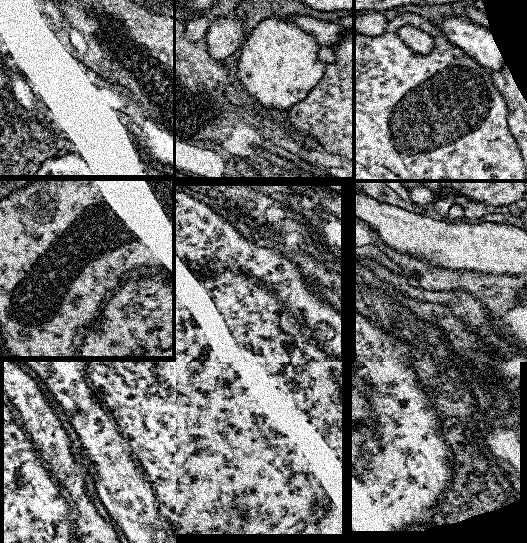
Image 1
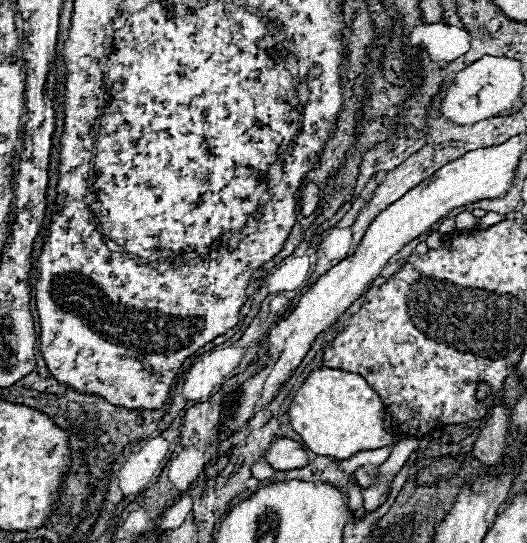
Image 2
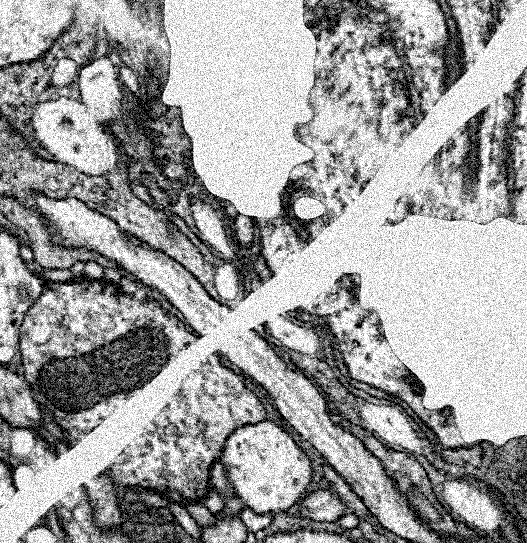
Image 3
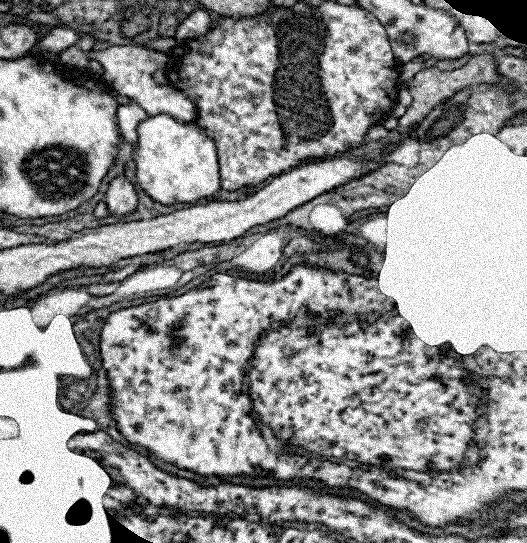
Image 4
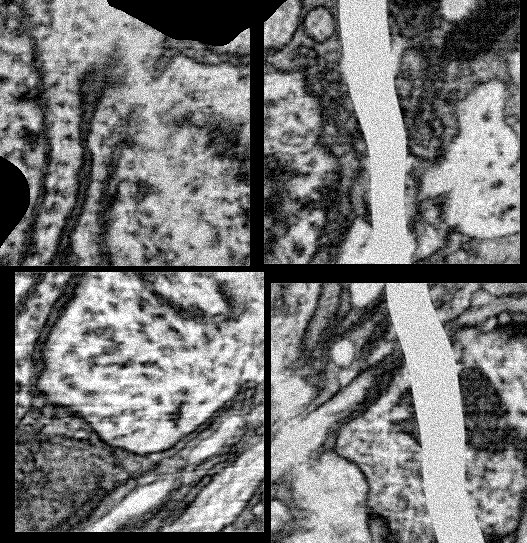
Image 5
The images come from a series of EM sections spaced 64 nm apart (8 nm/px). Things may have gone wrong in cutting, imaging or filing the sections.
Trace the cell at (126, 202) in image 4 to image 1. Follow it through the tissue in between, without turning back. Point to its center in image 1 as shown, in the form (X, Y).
(221, 39)

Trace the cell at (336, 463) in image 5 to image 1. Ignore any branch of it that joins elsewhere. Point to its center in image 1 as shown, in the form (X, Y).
(278, 61)

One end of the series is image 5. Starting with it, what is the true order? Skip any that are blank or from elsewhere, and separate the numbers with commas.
5, 4, 3, 2, 1

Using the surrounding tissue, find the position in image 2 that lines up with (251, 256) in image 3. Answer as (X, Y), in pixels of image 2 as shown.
(301, 221)

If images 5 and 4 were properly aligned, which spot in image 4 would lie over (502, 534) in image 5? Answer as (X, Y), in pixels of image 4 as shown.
(219, 31)

